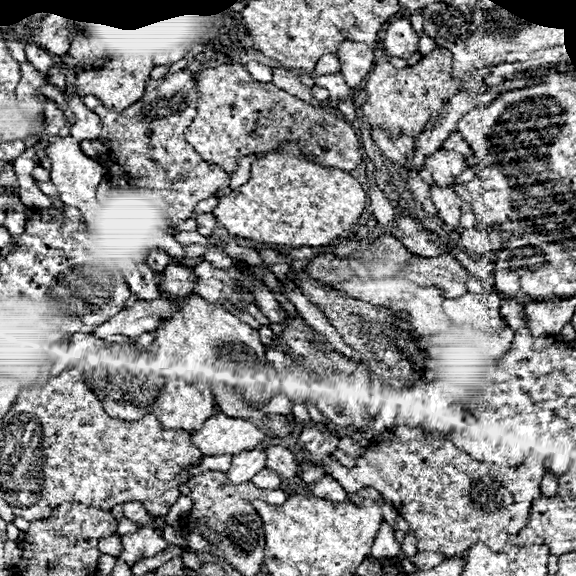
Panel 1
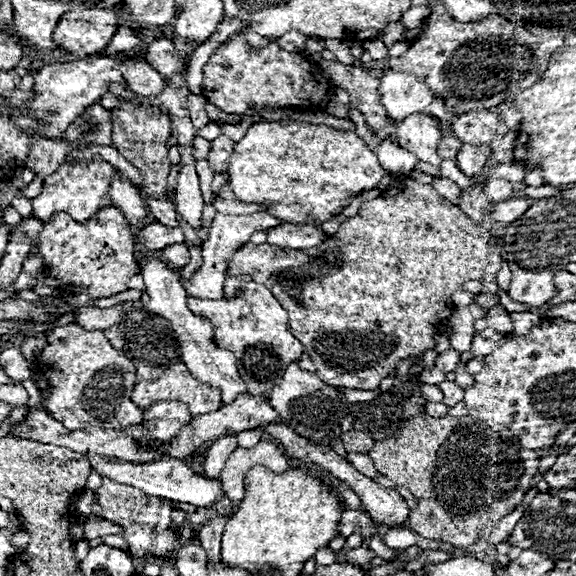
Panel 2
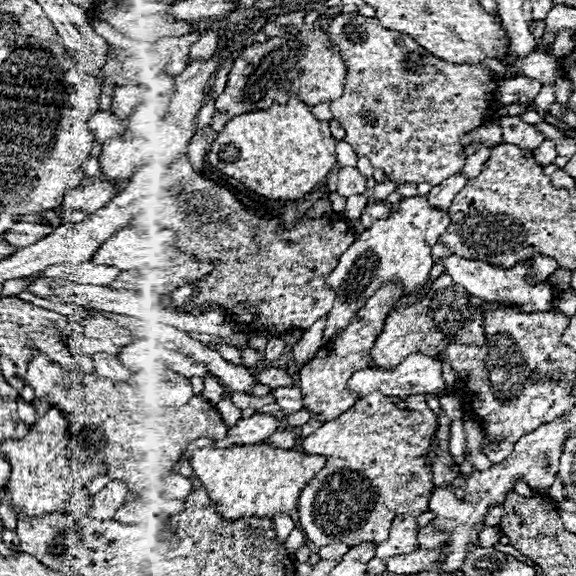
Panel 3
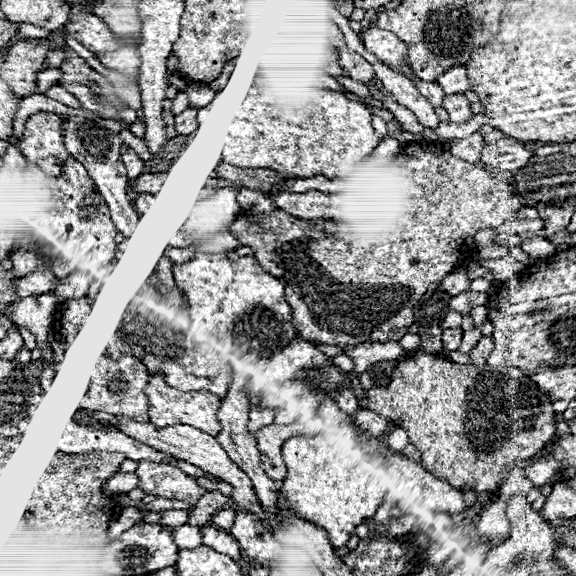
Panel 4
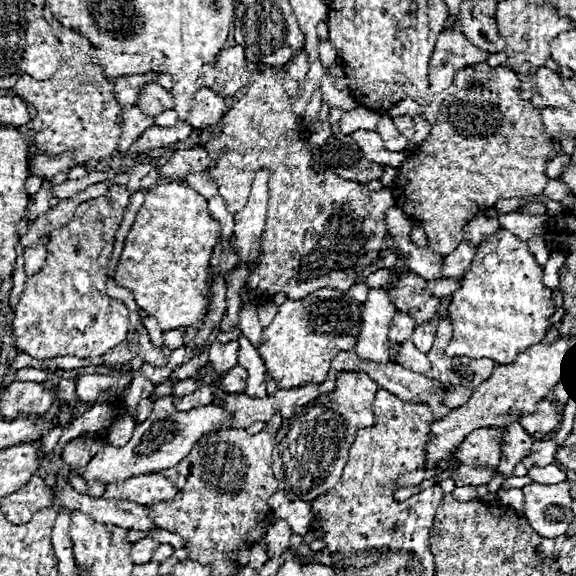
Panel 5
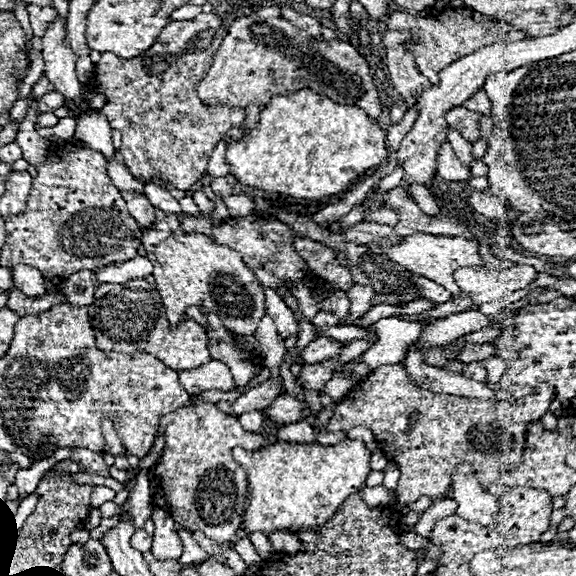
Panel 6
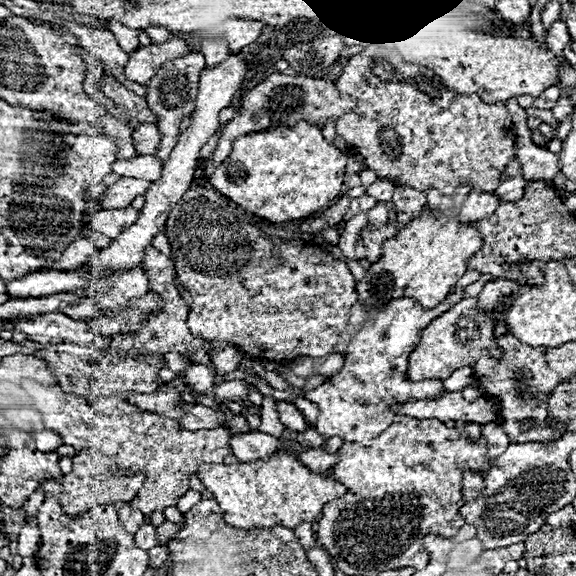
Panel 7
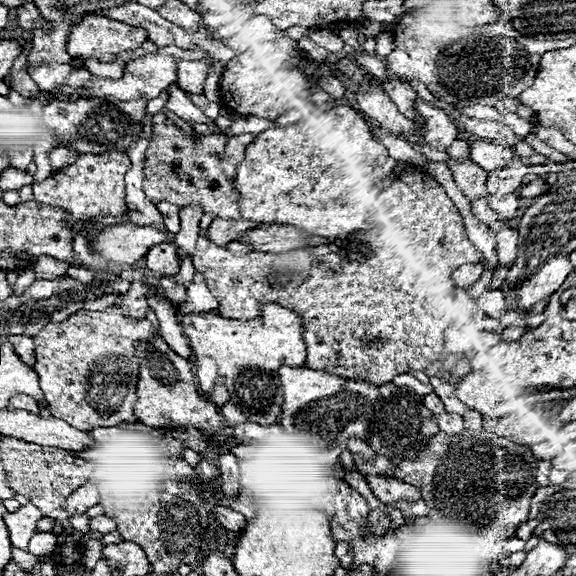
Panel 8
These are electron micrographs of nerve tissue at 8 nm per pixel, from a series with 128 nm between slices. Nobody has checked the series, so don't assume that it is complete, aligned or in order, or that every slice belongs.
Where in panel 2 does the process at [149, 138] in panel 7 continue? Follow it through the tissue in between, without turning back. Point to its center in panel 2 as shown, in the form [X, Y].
[473, 159]

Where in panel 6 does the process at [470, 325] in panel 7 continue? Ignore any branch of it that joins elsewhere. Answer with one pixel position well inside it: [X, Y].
[130, 318]

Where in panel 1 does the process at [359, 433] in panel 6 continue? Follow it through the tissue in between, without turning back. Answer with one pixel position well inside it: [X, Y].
[390, 514]

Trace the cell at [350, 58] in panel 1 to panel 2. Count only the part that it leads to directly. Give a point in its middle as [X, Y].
[403, 96]

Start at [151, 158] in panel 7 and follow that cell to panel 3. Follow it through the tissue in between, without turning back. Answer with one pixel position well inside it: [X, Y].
[101, 125]

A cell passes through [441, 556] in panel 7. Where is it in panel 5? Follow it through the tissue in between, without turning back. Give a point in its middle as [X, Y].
[548, 416]

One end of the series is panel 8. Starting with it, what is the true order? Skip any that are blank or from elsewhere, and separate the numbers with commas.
8, 2, 4, 5, 1, 6, 3, 7

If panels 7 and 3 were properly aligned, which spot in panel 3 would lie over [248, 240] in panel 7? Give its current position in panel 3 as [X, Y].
[247, 216]

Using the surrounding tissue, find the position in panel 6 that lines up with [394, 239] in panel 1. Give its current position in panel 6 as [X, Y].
[412, 198]

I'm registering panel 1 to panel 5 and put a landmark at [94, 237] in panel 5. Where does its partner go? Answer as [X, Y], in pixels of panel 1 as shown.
[297, 135]

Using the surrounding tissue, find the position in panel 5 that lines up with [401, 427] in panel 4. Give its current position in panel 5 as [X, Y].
[484, 212]

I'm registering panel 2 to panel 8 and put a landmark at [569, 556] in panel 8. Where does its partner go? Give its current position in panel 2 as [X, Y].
[553, 569]

